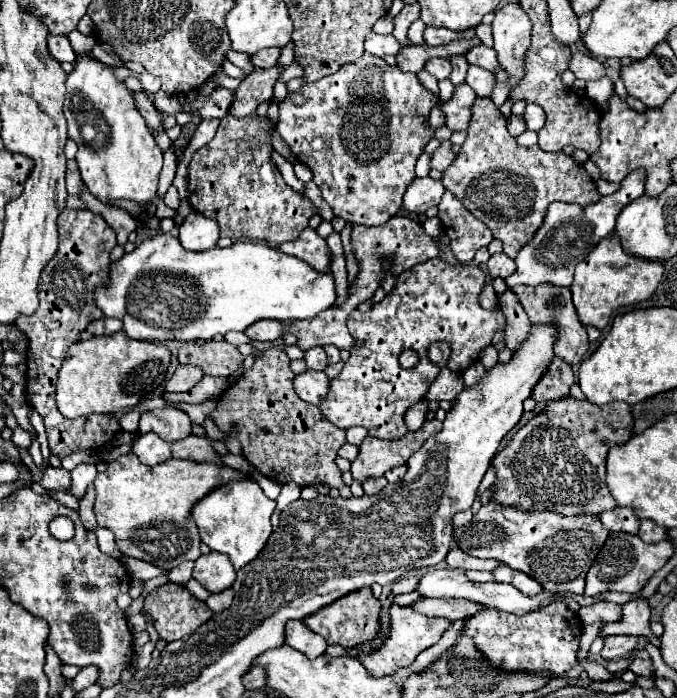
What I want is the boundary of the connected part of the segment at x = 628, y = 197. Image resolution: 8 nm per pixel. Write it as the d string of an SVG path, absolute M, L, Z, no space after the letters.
M637 168L635 172L625 176L625 180L621 182L621 188L617 192L603 196L599 202L595 202L591 206L553 202L547 210L547 216L545 216L541 228L515 256L517 270L509 278L505 278L507 286L509 288L513 288L517 284L537 286L543 282L557 284L557 286L571 286L575 266L597 246L597 242L601 238L611 236L611 232L615 230L615 220L617 220L619 212L629 202L633 202L635 198L645 194L645 178L647 178L647 172L643 172L643 168Z

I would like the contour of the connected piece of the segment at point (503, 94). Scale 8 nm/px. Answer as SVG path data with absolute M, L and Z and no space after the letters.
M505 4L495 12L493 20L493 48L497 50L501 66L509 72L511 80L505 84L497 84L491 92L491 102L495 108L501 108L509 96L509 90L521 80L523 74L523 58L531 44L531 20L519 8L519 4Z

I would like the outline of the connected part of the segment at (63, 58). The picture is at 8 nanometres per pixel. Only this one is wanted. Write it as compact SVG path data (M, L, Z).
M63 34L63 36L49 36L49 38L47 38L47 44L49 44L49 52L51 52L51 56L53 56L55 60L59 60L59 62L69 62L69 64L75 62L77 54L73 52L73 48L71 48L71 44L69 44L69 38L67 38L65 34Z

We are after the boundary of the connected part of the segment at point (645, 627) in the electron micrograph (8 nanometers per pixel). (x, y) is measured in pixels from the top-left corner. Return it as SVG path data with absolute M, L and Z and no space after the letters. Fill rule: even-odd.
M633 598L623 604L623 620L613 622L605 626L605 630L600 636L609 634L635 634L635 636L645 636L649 641L660 648L659 638L649 630L649 618L651 618L651 608L647 598Z

